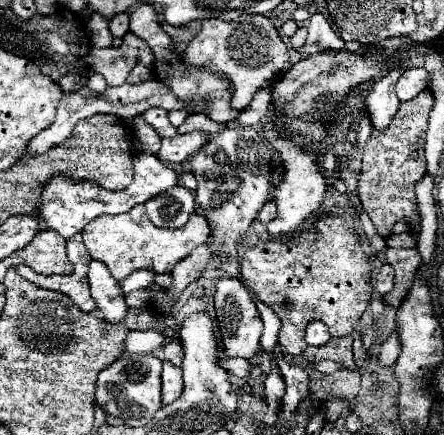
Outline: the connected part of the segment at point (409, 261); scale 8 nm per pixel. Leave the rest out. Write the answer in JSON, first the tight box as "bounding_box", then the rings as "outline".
{"bounding_box":[385,249,421,307],"outline":[[[387,249],[387,263],[395,271],[395,287],[385,295],[385,303],[391,307],[399,307],[411,287],[413,273],[421,265],[421,253],[417,249]]]}

